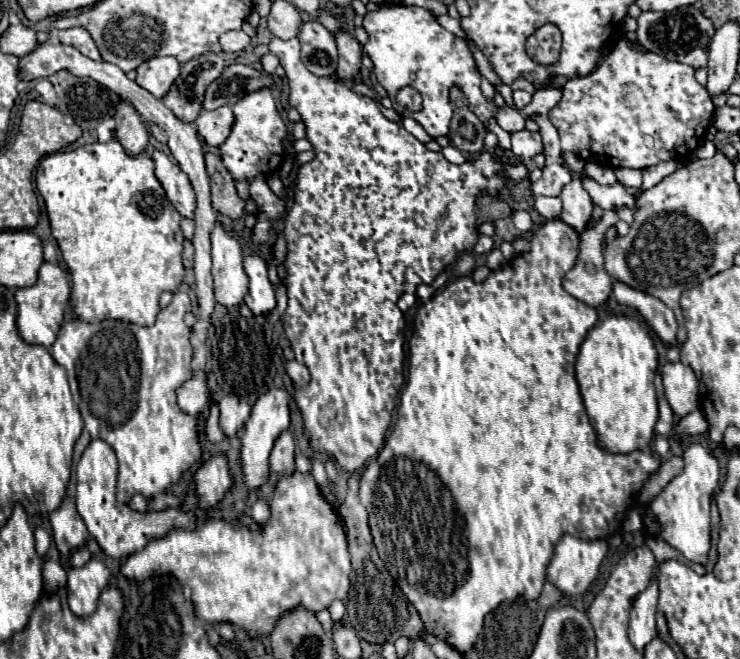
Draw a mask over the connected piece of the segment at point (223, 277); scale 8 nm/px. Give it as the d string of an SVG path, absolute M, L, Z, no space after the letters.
M218 220L212 230L214 294L222 306L238 306L248 294L248 276L242 266L242 248Z

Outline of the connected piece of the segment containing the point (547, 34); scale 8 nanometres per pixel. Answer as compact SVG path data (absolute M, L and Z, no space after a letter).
M546 24L526 40L526 50L532 60L540 64L554 64L560 54L560 42L560 30L554 24Z

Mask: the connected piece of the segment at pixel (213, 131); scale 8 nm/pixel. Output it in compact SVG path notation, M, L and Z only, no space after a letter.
M222 106L212 112L202 110L200 116L196 118L198 134L202 136L202 140L208 146L214 146L214 148L218 148L228 138L228 132L232 132L234 122L236 122L236 118L234 118L230 106Z

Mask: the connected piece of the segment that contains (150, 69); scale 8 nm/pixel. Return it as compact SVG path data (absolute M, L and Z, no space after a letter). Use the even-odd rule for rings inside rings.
M154 56L138 66L136 84L140 84L152 96L162 98L178 76L180 76L180 64L174 56Z

